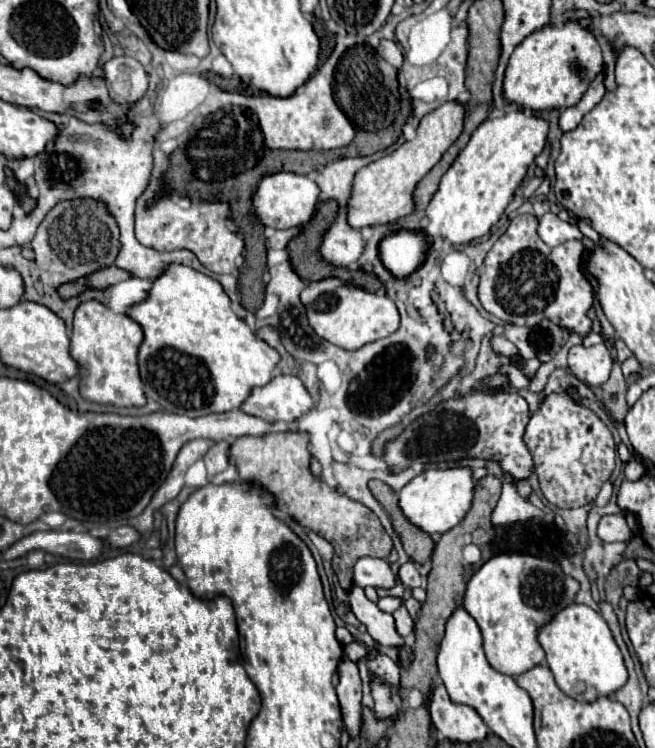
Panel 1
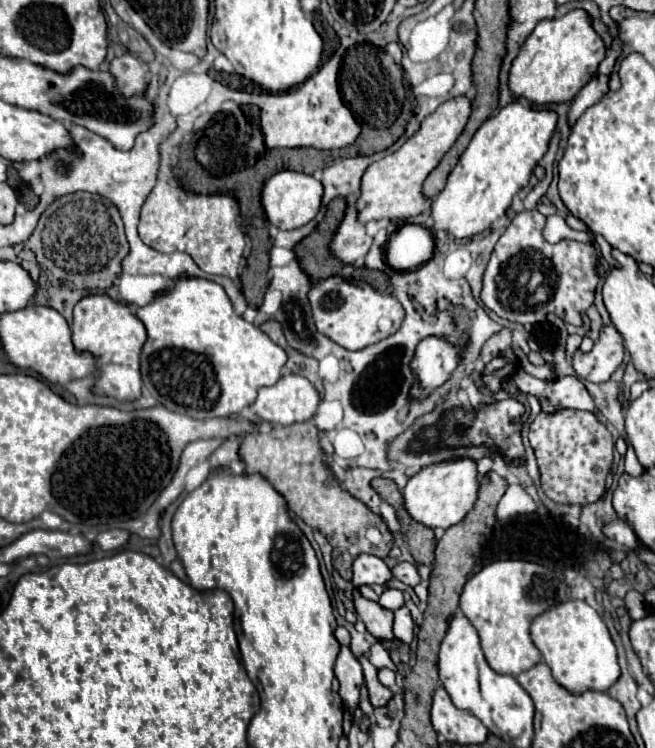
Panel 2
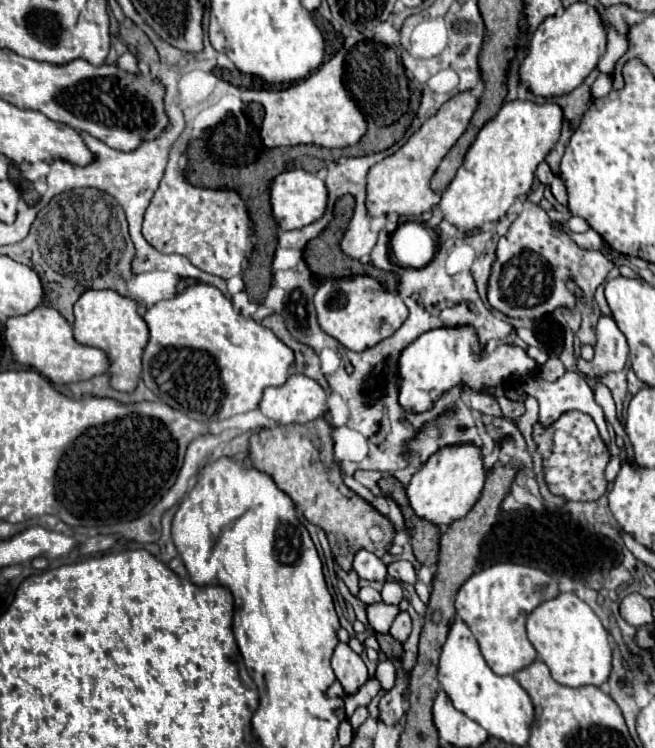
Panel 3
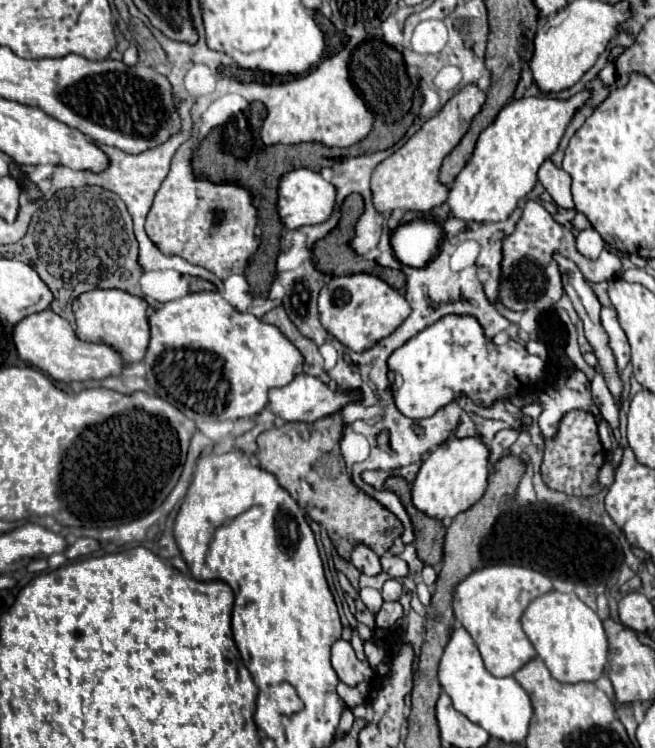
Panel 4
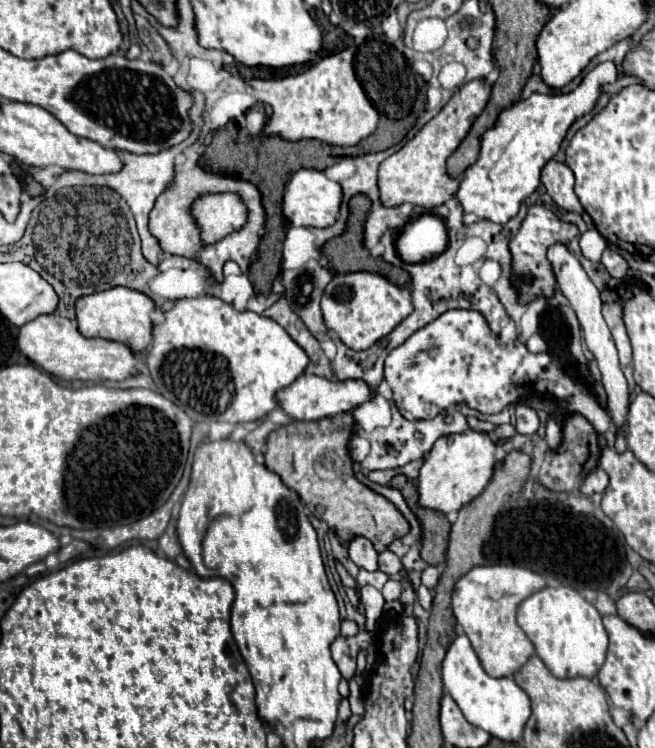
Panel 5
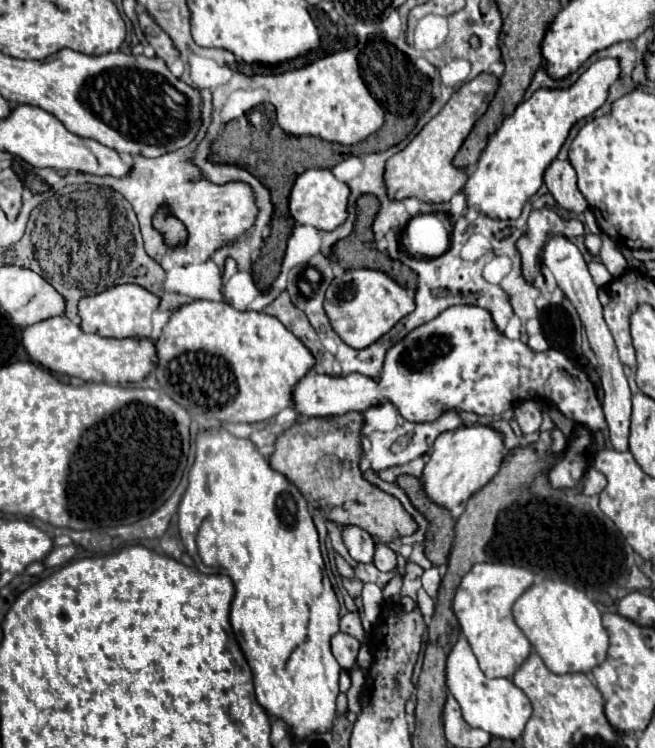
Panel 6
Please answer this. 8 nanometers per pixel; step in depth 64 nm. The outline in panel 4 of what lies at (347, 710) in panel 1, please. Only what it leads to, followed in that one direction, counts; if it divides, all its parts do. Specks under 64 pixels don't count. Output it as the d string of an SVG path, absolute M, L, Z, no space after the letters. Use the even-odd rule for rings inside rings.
M338 640L332 644L332 666L338 678L348 686L356 686L374 676L374 670L368 666L368 662L360 662L356 658L348 640Z

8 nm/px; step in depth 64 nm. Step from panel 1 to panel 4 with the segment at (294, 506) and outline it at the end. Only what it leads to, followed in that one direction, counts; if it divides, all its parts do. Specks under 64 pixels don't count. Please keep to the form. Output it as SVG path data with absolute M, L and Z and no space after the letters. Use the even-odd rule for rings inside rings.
M332 414L312 424L288 422L282 428L266 430L258 436L260 468L272 472L278 482L298 500L298 504L308 510L308 516L328 530L328 536L340 556L350 558L356 542L364 542L378 556L382 556L402 534L402 524L378 500L360 490L348 476L340 452L344 428L346 424L342 414Z

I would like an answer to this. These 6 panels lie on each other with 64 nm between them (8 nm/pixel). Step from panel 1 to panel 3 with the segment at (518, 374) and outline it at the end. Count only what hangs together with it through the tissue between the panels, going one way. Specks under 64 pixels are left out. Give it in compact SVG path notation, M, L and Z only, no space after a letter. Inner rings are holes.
M566 372L566 374L564 374L562 378L558 378L556 382L546 382L546 380L542 380L542 378L526 376L526 378L524 378L524 390L526 390L526 394L534 396L534 398L538 400L538 404L540 404L540 416L538 416L540 426L548 428L548 426L552 426L564 412L580 410L580 412L590 414L590 416L596 420L596 426L598 426L598 430L600 430L602 440L606 442L606 446L610 446L610 436L608 436L608 428L606 428L604 412L602 412L602 408L594 402L592 388L588 386L584 374L580 374L580 372Z

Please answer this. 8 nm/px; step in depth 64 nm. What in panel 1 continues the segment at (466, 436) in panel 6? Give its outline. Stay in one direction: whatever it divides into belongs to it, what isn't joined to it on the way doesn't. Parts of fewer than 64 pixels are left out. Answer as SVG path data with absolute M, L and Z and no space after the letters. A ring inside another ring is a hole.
M460 466L460 468L448 468L448 470L426 470L412 478L400 492L400 508L404 516L422 528L428 534L434 532L446 532L460 524L460 520L466 516L466 512L472 508L474 498L474 480L472 480L472 468Z

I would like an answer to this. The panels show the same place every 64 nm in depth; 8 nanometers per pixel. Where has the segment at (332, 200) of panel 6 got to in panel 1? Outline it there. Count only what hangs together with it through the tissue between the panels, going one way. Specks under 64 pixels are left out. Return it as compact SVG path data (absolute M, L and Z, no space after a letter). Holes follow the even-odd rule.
M294 172L270 174L270 176L260 180L258 190L254 194L256 216L260 218L260 222L264 226L272 226L272 228L280 228L280 230L294 228L294 226L304 226L304 224L308 224L308 220L312 220L312 216L316 212L318 196L320 196L320 188L308 176L294 174Z

